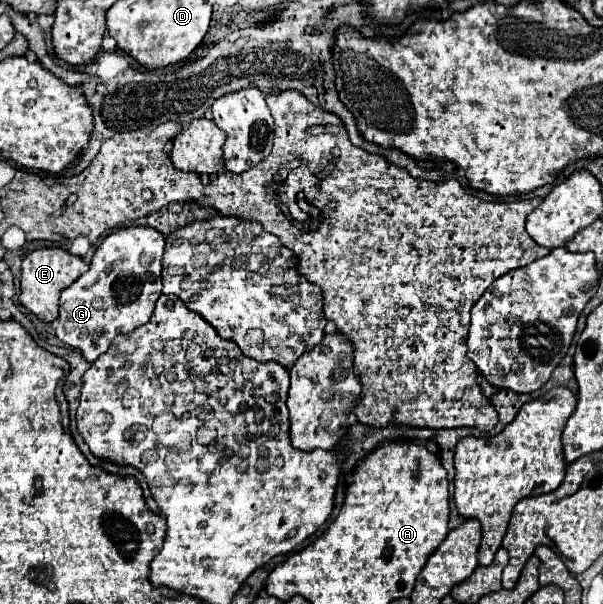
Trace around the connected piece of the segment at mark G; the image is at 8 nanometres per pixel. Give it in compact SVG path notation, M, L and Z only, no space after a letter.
M131 226L111 232L101 246L95 250L89 270L75 280L69 288L61 292L61 304L59 304L59 324L55 328L55 334L59 340L63 340L67 346L73 346L83 352L85 360L95 362L101 354L107 352L115 336L129 334L137 326L149 322L155 302L161 296L161 262L165 252L165 236L157 232L151 226Z

